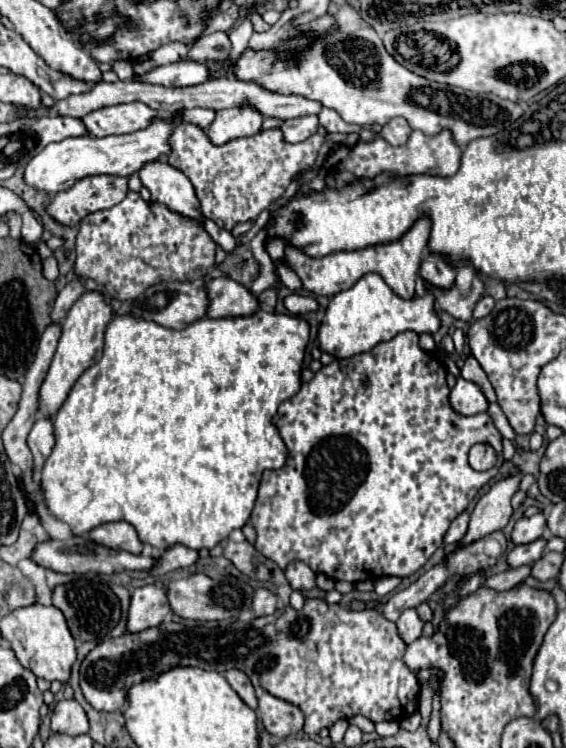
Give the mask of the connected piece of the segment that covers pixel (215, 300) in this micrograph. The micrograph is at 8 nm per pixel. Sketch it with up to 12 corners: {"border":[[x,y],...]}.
{"border":[[232,278],[206,282],[210,318],[250,316],[258,298]]}

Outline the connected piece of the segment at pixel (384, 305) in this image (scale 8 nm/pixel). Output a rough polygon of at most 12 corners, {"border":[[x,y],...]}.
{"border":[[378,274],[332,296],[318,328],[336,358],[398,332],[432,334],[434,296],[402,300]]}

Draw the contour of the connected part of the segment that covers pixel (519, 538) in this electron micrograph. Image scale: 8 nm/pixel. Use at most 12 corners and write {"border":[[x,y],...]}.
{"border":[[544,514],[514,524],[512,542],[530,544],[546,530]]}

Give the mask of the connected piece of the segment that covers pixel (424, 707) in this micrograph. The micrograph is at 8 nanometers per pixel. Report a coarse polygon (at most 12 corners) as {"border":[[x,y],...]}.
{"border":[[432,680],[422,688],[422,702],[418,708],[422,724],[428,722],[432,712]]}

